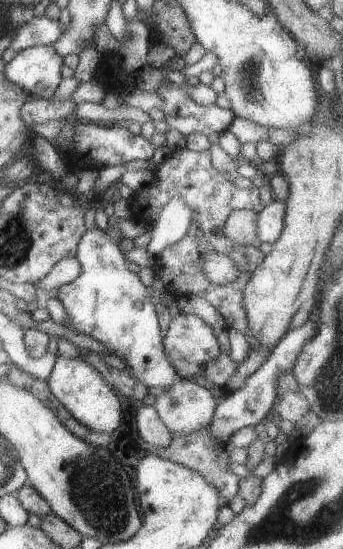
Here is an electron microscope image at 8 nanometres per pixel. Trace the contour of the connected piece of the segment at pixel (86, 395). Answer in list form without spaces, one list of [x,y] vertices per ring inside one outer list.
[[[58,354],[56,357],[56,367],[47,377],[50,393],[62,403],[70,412],[70,415],[82,423],[88,429],[94,431],[114,431],[122,423],[122,413],[120,409],[120,399],[110,385],[108,385],[101,373],[91,364],[82,359],[70,359]]]

